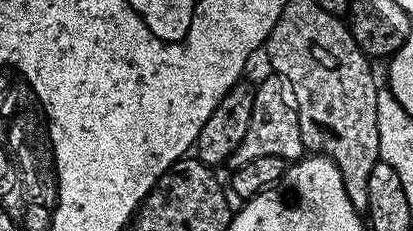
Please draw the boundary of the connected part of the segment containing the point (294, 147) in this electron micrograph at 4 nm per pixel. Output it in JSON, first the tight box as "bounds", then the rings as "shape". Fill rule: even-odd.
{"bounds":[230,72,303,167],"shape":[[[271,72],[269,76],[262,82],[257,82],[254,90],[252,123],[248,123],[248,135],[244,135],[240,147],[236,147],[236,151],[230,156],[231,166],[237,167],[252,159],[260,159],[260,155],[276,155],[287,163],[293,163],[303,156],[300,115],[294,85],[279,73]]]}

